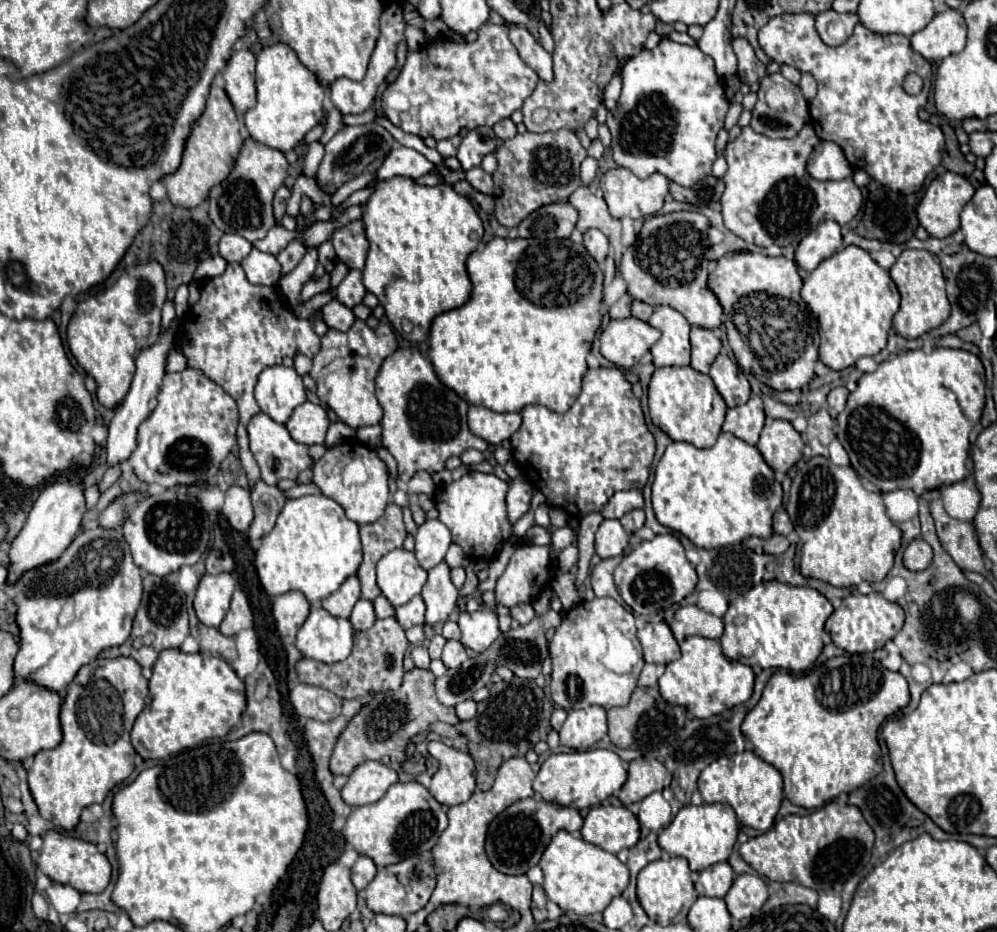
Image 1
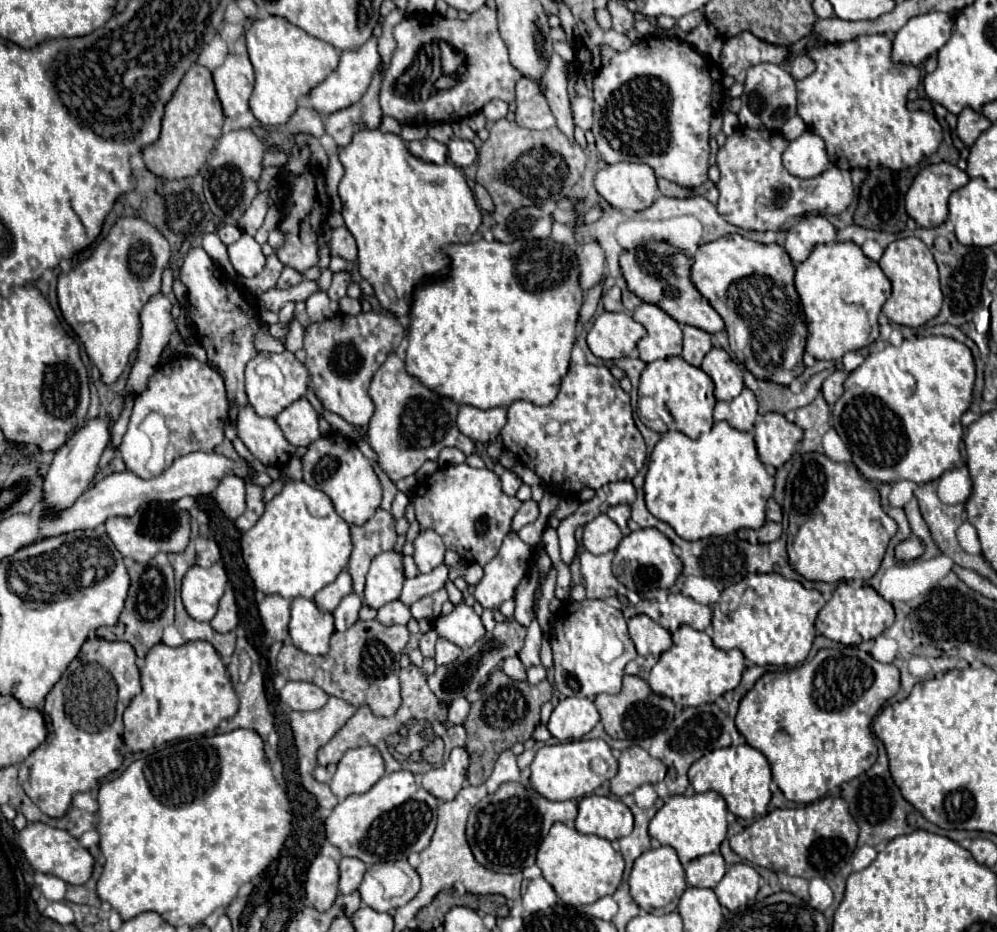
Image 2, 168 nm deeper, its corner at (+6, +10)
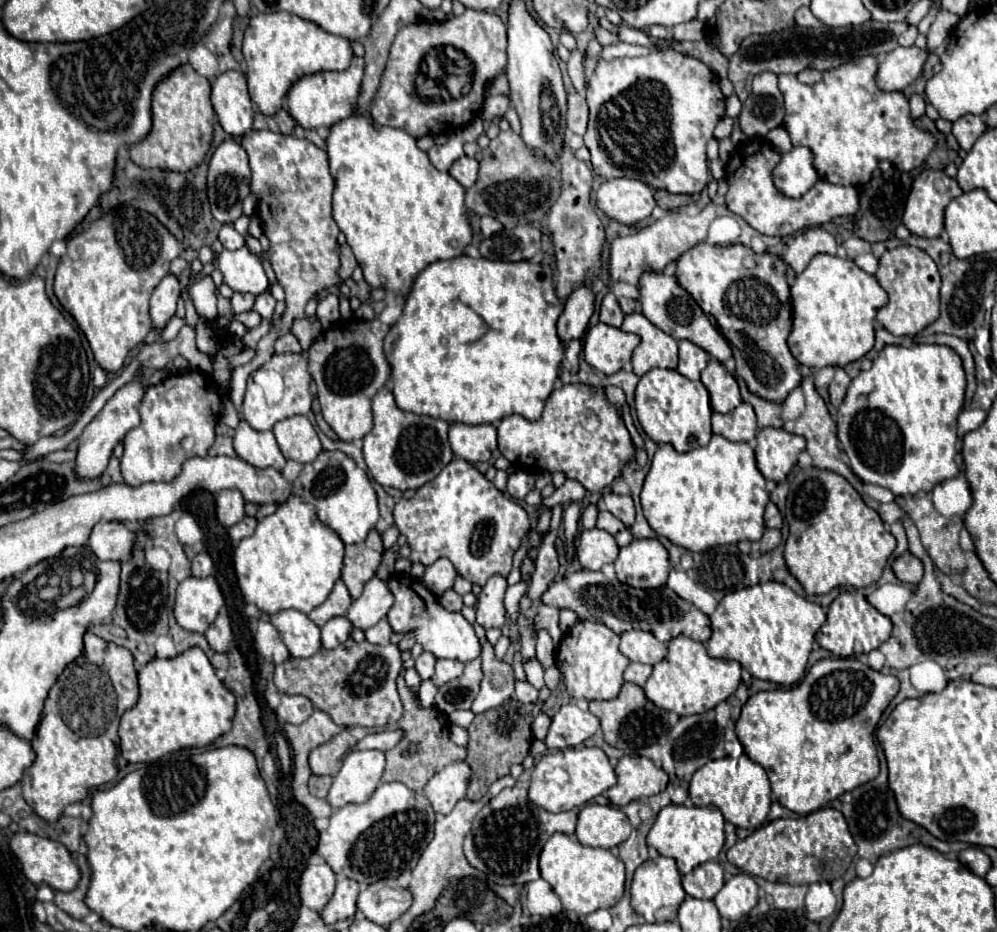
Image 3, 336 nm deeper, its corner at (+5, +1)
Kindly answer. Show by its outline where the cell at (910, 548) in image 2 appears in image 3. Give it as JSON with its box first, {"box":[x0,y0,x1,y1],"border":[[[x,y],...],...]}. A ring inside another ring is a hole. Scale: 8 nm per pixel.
{"box":[892,552,924,584],"border":[[[904,552],[902,556],[898,556],[892,564],[894,574],[908,584],[918,584],[922,580],[924,574],[924,562],[920,558],[916,558],[912,552]]]}

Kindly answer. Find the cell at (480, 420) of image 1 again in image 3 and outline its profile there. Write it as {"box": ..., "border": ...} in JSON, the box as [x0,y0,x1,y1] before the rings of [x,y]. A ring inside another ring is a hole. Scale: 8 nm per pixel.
{"box":[450,424,496,462],"border":[[[452,424],[450,426],[450,446],[456,456],[468,462],[488,462],[496,444],[494,424]]]}

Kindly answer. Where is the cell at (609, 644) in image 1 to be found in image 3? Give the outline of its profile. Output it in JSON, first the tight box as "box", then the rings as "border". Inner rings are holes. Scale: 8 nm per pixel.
{"box":[556,620,630,700],"border":[[[578,620],[578,624],[566,632],[556,652],[556,666],[564,676],[566,692],[572,698],[584,700],[612,700],[620,692],[624,680],[622,674],[630,660],[620,652],[620,636],[614,634],[602,622]]]}

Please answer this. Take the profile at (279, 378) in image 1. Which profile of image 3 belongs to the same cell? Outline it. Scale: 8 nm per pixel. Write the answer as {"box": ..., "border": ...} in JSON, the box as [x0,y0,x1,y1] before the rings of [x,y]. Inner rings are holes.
{"box":[242,354,312,430],"border":[[[274,354],[264,366],[254,370],[248,378],[248,388],[242,404],[242,416],[254,430],[272,430],[284,418],[308,414],[312,406],[308,362],[302,354]]]}

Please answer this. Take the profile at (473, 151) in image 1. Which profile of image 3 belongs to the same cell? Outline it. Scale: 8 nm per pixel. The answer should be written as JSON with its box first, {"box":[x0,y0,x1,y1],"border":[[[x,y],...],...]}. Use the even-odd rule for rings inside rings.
{"box":[450,156,478,188],"border":[[[460,156],[450,168],[450,176],[454,176],[464,188],[470,188],[478,178],[478,160],[470,156]]]}

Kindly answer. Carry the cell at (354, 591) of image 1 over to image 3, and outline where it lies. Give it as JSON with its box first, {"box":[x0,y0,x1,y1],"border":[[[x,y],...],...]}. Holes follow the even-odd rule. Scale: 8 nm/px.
{"box":[308,580,352,626],"border":[[[338,580],[334,590],[330,592],[330,596],[326,598],[326,602],[320,604],[318,608],[314,608],[308,616],[316,626],[324,626],[330,618],[344,616],[350,604],[352,604],[352,596],[348,594],[348,588],[344,586],[344,582]]]}

